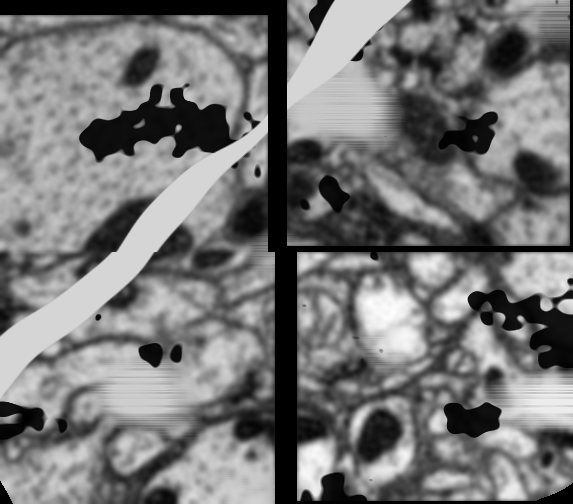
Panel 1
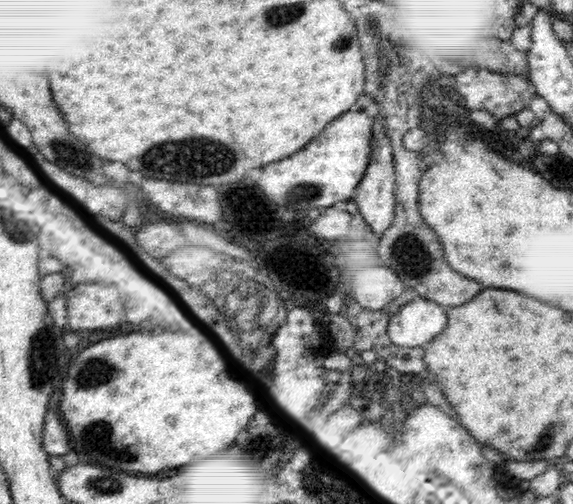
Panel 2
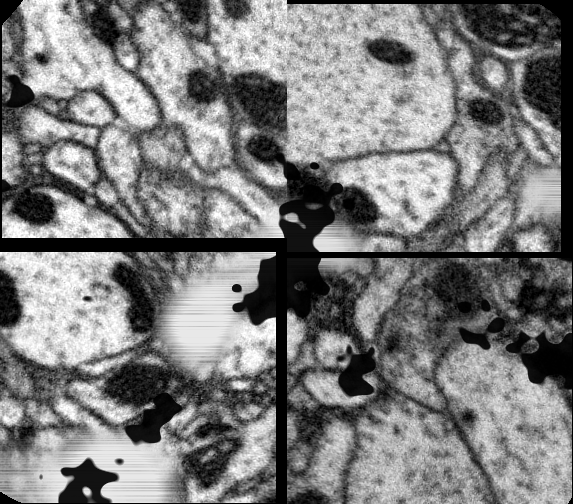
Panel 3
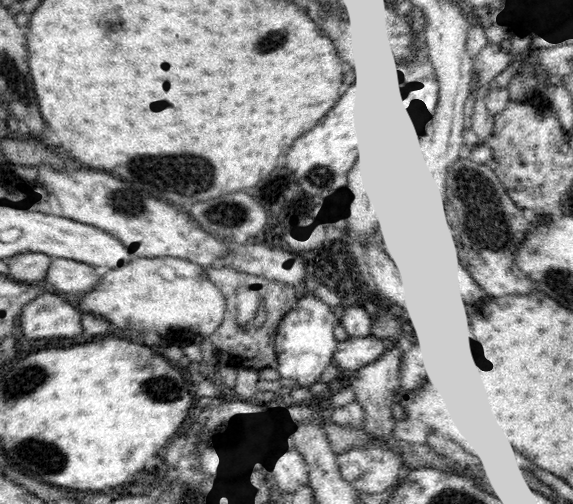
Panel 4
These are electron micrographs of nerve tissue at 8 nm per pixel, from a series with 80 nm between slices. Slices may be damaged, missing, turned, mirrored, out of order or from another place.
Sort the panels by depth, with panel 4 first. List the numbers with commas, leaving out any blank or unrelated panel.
4, 1, 3, 2

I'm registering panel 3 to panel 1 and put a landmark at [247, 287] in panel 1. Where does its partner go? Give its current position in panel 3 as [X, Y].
[246, 200]

